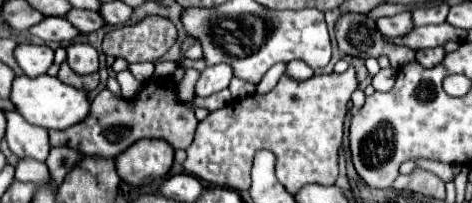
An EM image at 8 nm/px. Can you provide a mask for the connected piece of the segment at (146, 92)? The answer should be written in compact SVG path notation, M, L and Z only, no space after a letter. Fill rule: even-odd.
M161 77L147 81L133 99L125 99L111 93L109 89L103 89L93 99L91 115L83 123L77 123L67 131L49 131L49 141L51 145L71 143L71 147L79 147L79 151L83 151L85 155L109 159L117 157L129 145L147 137L165 139L173 149L187 149L193 141L195 129L197 117L193 105L179 99L177 83L171 77Z

